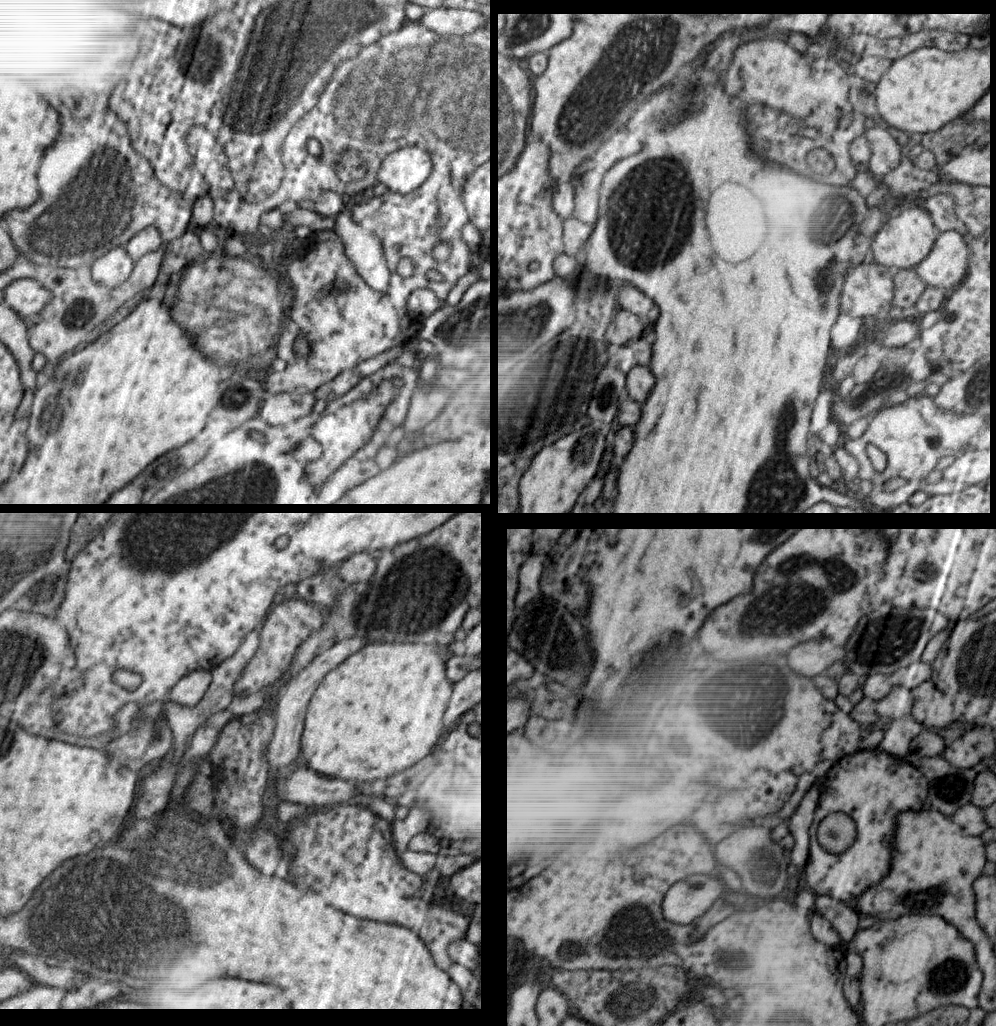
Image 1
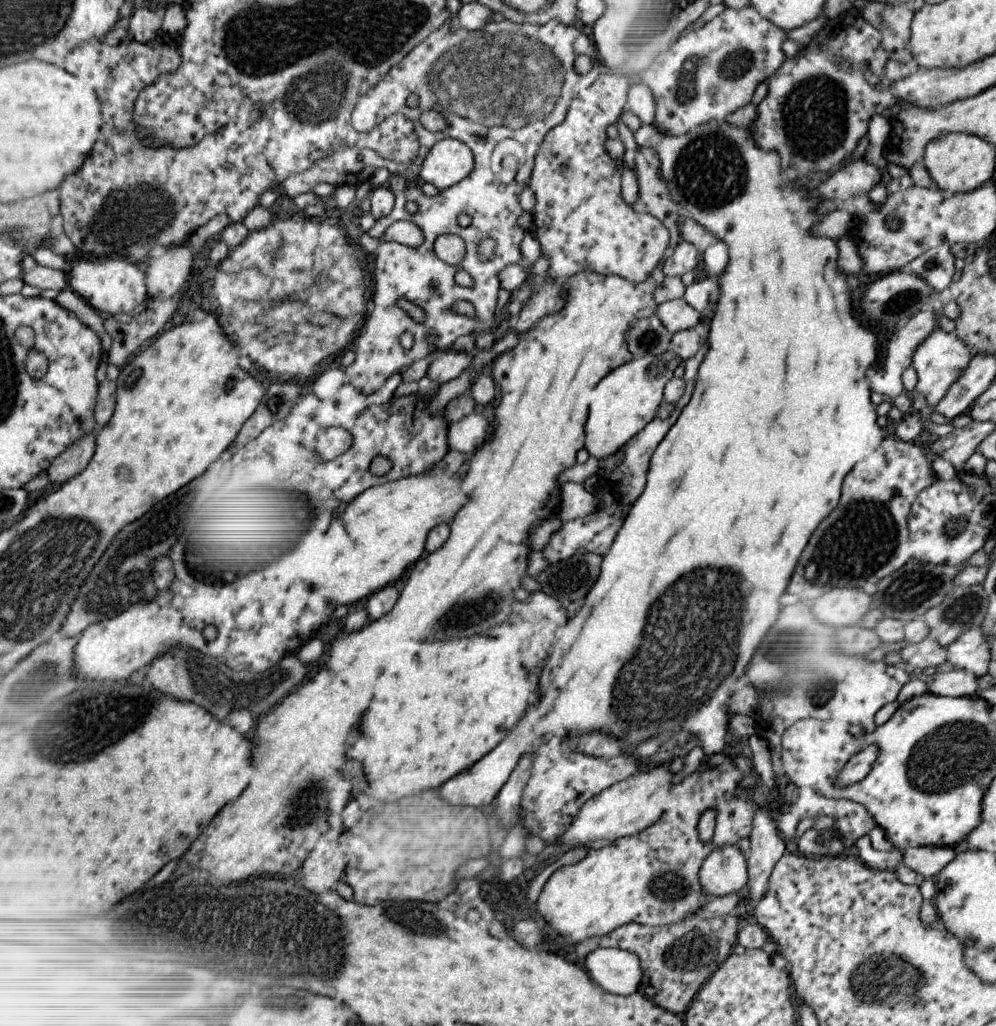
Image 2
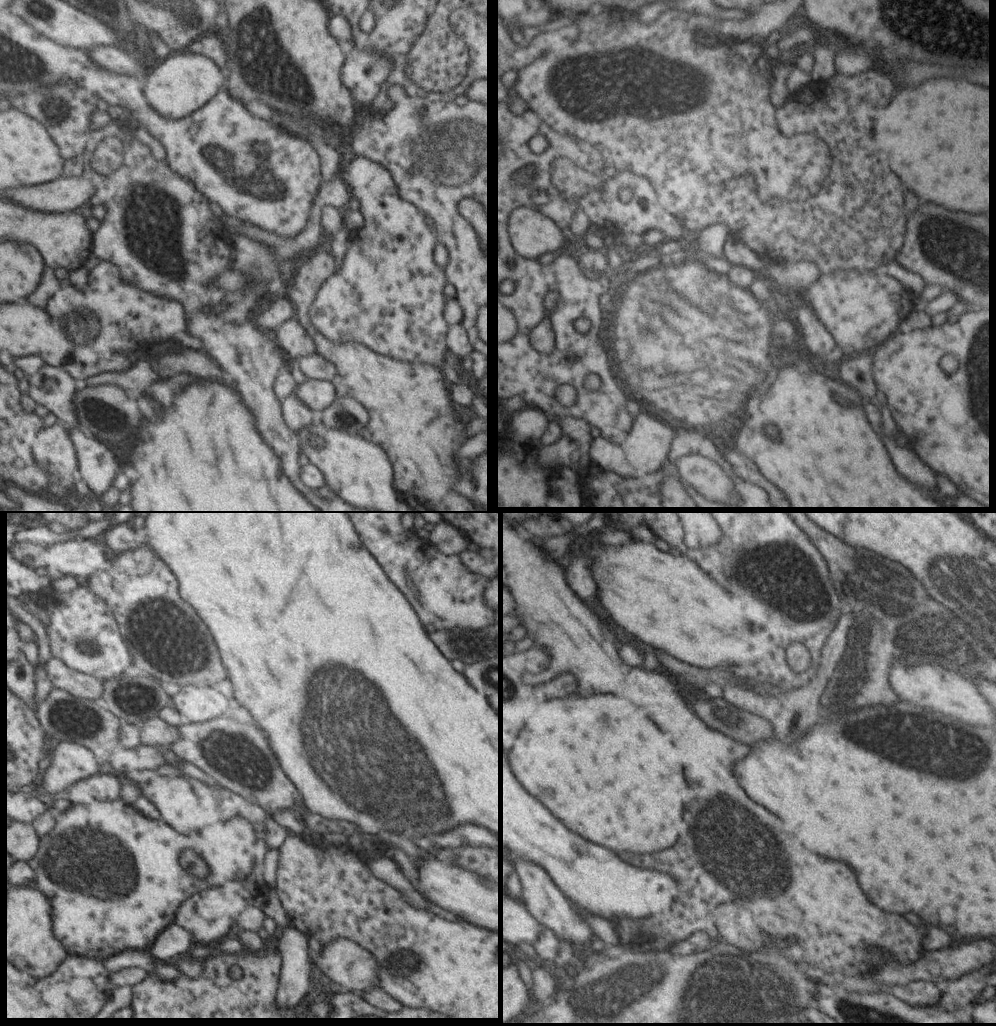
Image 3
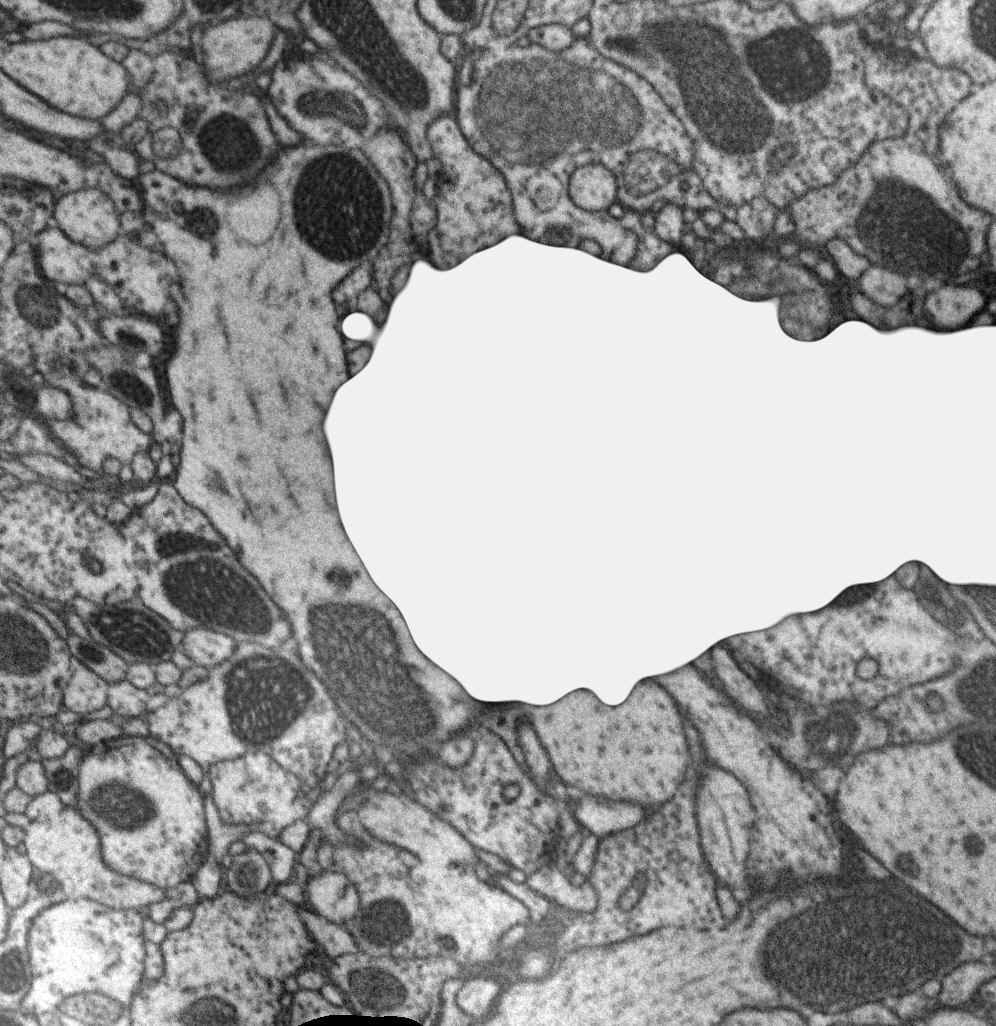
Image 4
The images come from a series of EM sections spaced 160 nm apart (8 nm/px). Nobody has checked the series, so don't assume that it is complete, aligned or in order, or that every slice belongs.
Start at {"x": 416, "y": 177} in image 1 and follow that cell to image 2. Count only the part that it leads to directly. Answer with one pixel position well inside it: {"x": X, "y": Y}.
{"x": 448, "y": 163}

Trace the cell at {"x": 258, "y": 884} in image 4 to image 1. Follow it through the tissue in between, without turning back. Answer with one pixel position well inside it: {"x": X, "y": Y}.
{"x": 761, "y": 864}

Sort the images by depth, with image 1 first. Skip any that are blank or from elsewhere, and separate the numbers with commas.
1, 4, 2, 3

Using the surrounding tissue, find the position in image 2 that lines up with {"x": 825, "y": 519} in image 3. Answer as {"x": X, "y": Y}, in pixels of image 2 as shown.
{"x": 183, "y": 484}

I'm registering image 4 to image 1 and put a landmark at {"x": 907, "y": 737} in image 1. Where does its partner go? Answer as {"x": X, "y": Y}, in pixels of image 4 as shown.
{"x": 96, "y": 721}

